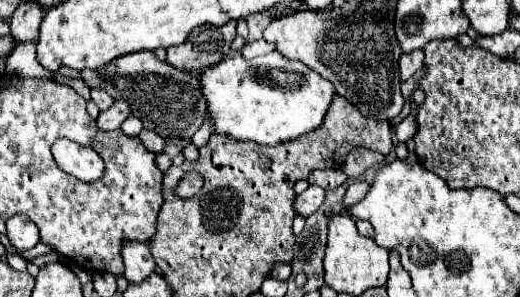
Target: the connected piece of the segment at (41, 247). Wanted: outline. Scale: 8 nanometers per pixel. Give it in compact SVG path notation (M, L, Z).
M39 242L34 248L28 251L24 251L21 253L21 257L25 258L25 260L33 259L37 256L55 251L53 248L43 242Z

